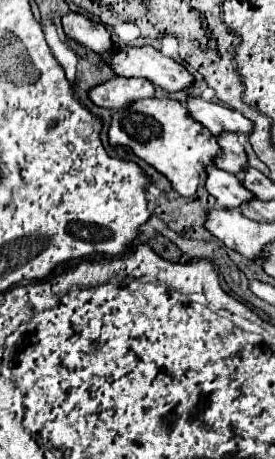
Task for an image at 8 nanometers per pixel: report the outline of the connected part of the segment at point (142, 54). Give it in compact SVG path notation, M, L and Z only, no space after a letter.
M120 47L114 55L108 55L108 63L114 67L114 73L144 77L168 93L186 91L194 85L194 77L182 63L160 55L154 47Z

